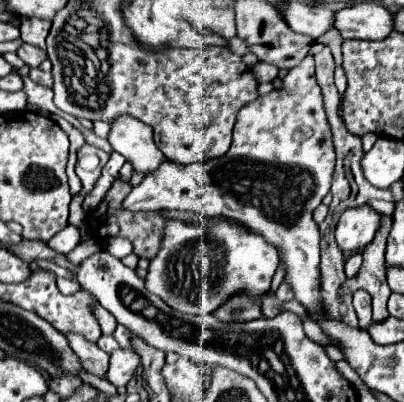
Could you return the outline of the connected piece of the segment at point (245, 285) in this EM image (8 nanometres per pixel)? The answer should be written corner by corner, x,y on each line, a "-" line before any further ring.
202,218
196,224
186,224
182,220
168,220
168,226
164,228
162,248
156,260
150,262
146,284
150,292
164,298
166,304
170,304
172,308
184,314
210,314
228,296
236,292
248,292
250,296
266,294
270,290
270,282
278,264
280,264
280,258
278,258
276,248
270,246
262,236
254,234
252,230
244,226
234,226
228,222
214,222
210,218

